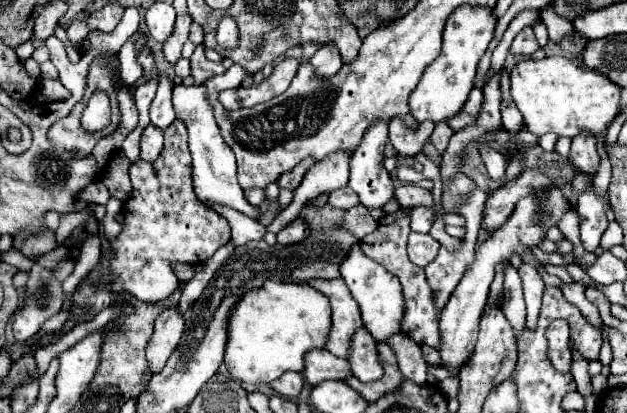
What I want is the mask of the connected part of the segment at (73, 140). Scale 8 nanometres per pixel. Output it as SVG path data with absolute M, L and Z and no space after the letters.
M83 98L77 108L73 108L73 112L69 112L67 118L63 120L57 120L51 130L49 130L49 140L53 144L59 144L63 148L67 148L75 158L85 158L91 154L93 146L103 138L107 136L107 126L101 130L101 132L87 132L83 126L81 126L81 114L87 106L87 100Z

